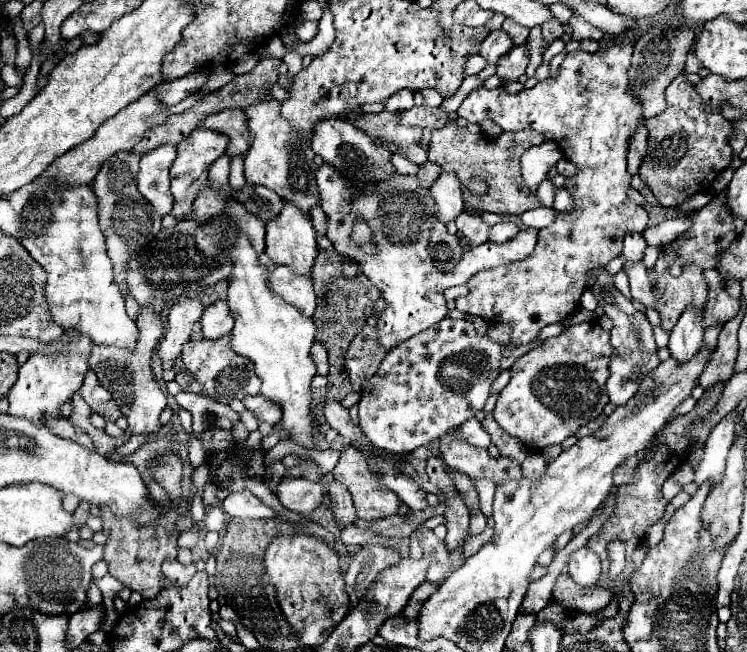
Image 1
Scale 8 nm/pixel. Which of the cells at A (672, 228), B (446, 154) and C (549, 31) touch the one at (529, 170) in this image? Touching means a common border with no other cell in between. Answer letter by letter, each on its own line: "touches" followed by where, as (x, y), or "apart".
A: apart
B: touches (520, 166)
C: apart

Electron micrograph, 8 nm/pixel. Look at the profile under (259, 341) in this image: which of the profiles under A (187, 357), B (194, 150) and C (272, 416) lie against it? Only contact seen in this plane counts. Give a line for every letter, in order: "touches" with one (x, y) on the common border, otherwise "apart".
A: touches (246, 358)
B: touches (194, 199)
C: touches (274, 402)

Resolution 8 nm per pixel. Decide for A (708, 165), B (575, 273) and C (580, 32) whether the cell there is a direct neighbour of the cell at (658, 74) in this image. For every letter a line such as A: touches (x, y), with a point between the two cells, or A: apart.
A: touches (665, 98)
B: touches (628, 84)
C: apart

